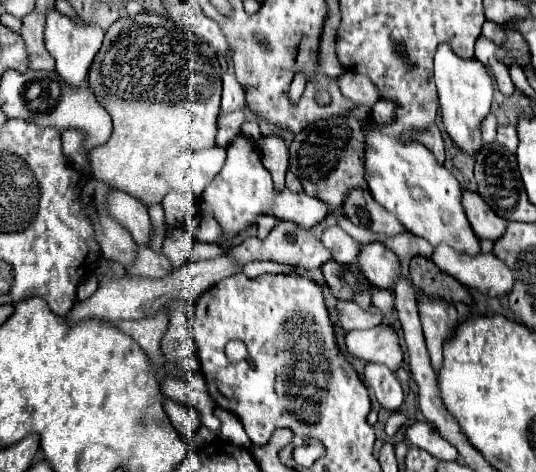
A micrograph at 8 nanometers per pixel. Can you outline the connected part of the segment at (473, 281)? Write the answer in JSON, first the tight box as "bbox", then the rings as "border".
{"bbox":[432,244,514,296],"border":[[[440,244],[434,248],[432,260],[438,264],[438,268],[454,276],[464,286],[476,288],[486,296],[504,296],[514,284],[510,268],[506,268],[506,264],[502,264],[502,260],[498,260],[498,256],[492,252],[478,252],[468,256],[456,252],[448,244]]]}

